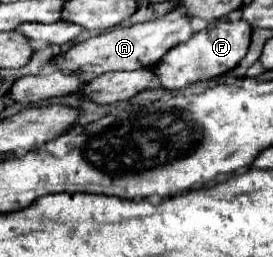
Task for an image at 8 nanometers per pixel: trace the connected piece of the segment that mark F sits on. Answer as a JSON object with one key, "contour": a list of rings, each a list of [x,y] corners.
{"contour":[[[243,18],[217,20],[215,24],[207,26],[205,30],[197,32],[189,42],[171,48],[163,56],[163,60],[159,60],[159,66],[155,66],[155,72],[159,72],[159,76],[161,76],[161,86],[175,90],[175,88],[183,88],[193,82],[215,78],[219,74],[233,70],[249,50],[251,32],[253,32],[251,24],[247,24]]]}

